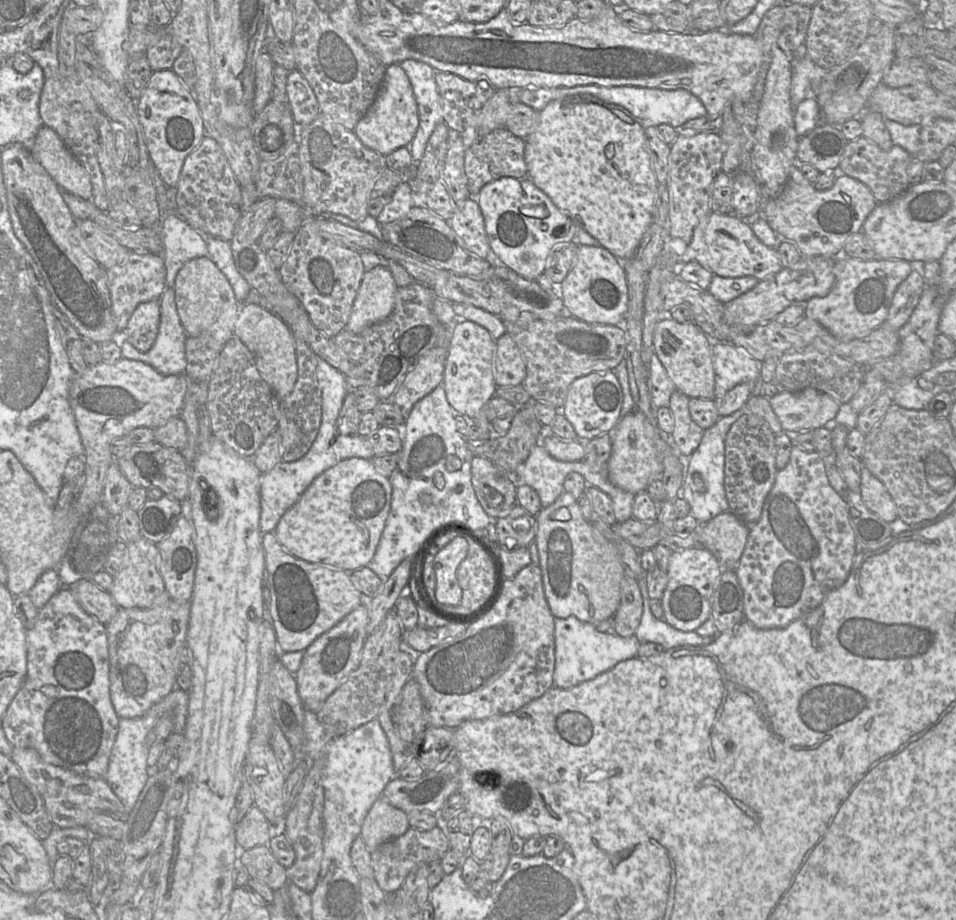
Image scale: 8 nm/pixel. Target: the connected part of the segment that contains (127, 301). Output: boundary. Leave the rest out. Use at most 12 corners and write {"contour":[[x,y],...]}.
{"contour":[[130,252],[106,270],[123,333],[136,307],[166,286],[160,254]]}

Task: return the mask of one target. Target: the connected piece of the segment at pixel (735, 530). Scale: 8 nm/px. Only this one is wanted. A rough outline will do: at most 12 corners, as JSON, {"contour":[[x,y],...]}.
{"contour":[[724,512],[688,536],[667,534],[672,552],[705,548],[736,570],[750,528]]}

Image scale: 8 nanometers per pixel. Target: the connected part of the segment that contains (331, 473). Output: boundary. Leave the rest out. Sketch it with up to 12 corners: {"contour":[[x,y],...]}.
{"contour":[[372,461],[320,474],[273,531],[306,562],[372,560],[392,486]]}

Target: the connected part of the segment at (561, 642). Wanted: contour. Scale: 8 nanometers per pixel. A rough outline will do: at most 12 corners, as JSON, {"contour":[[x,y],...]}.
{"contour":[[555,618],[553,688],[569,689],[637,657],[635,635]]}

